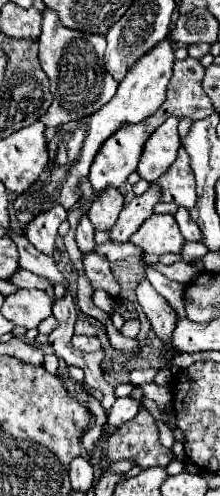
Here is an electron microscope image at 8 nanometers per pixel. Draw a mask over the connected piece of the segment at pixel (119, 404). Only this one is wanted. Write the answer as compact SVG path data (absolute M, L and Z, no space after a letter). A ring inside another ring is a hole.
M118 398L114 402L114 406L110 408L110 414L108 414L108 424L112 428L118 428L122 426L124 422L132 420L142 408L142 400L134 400L134 398Z

